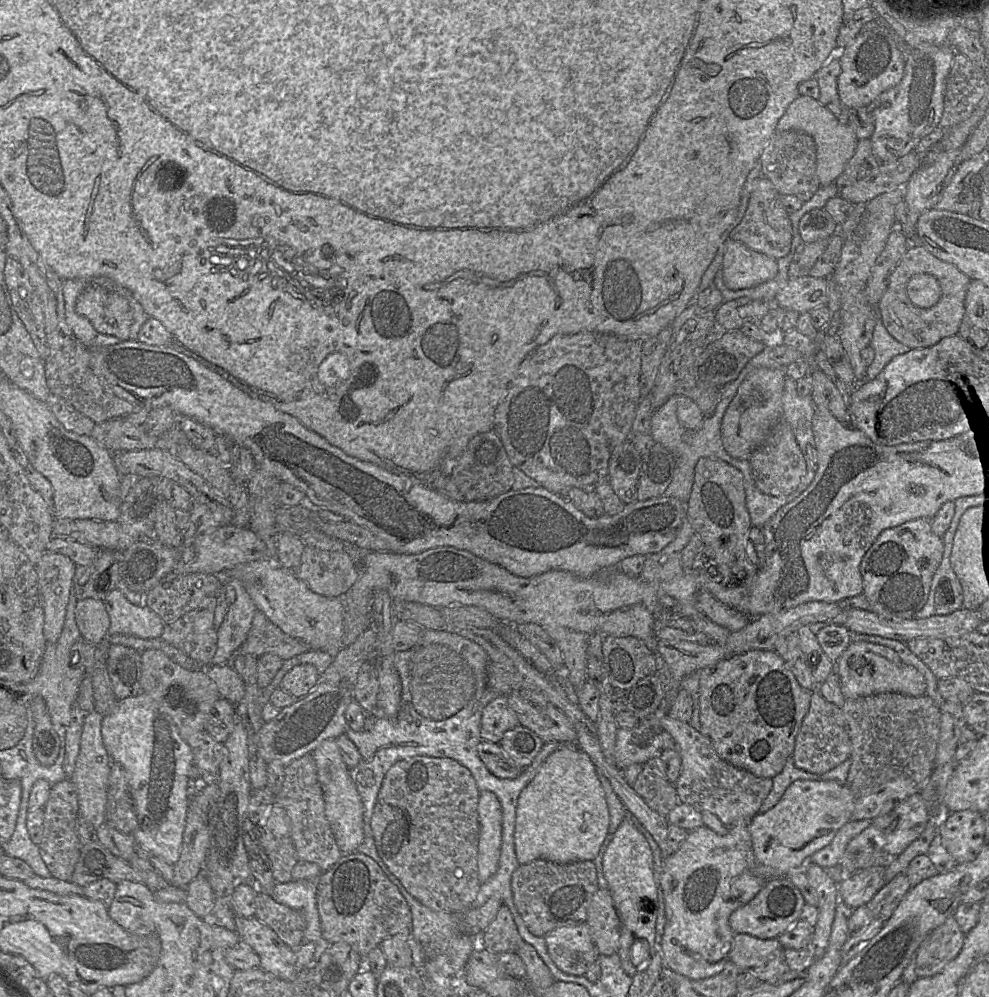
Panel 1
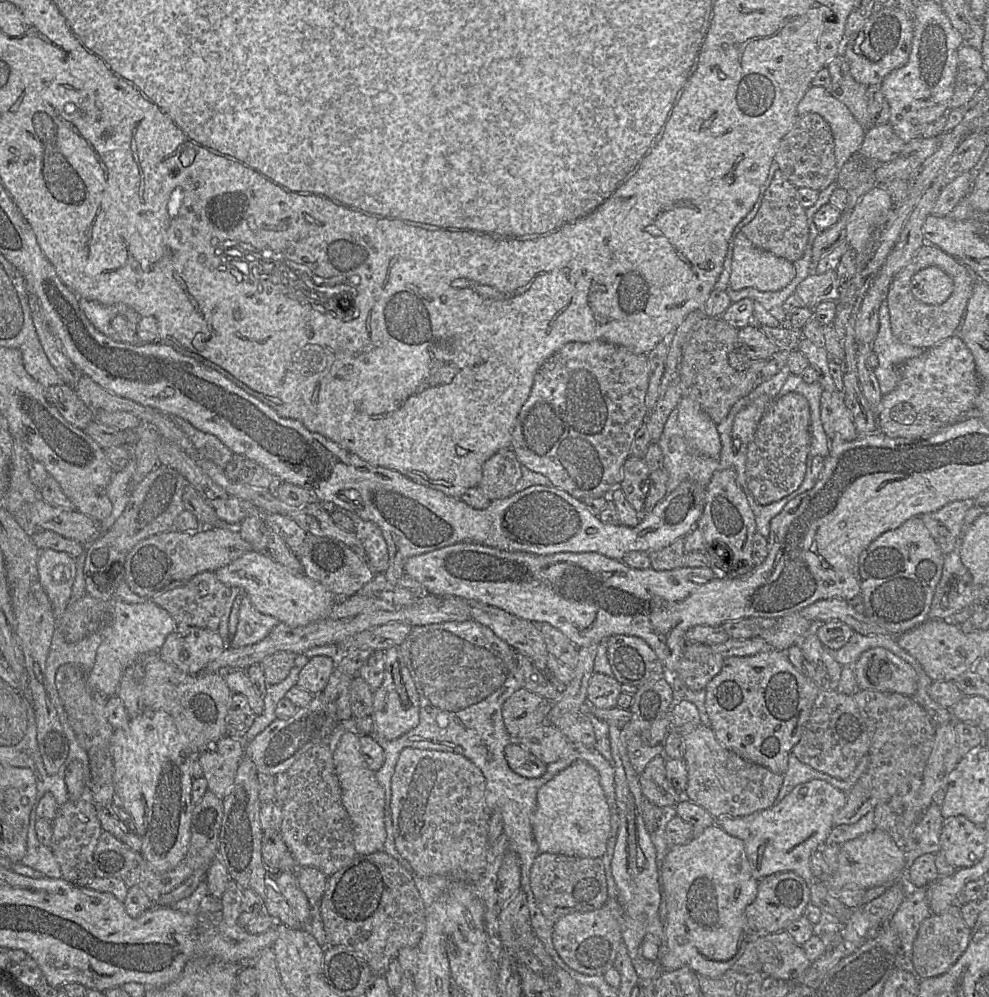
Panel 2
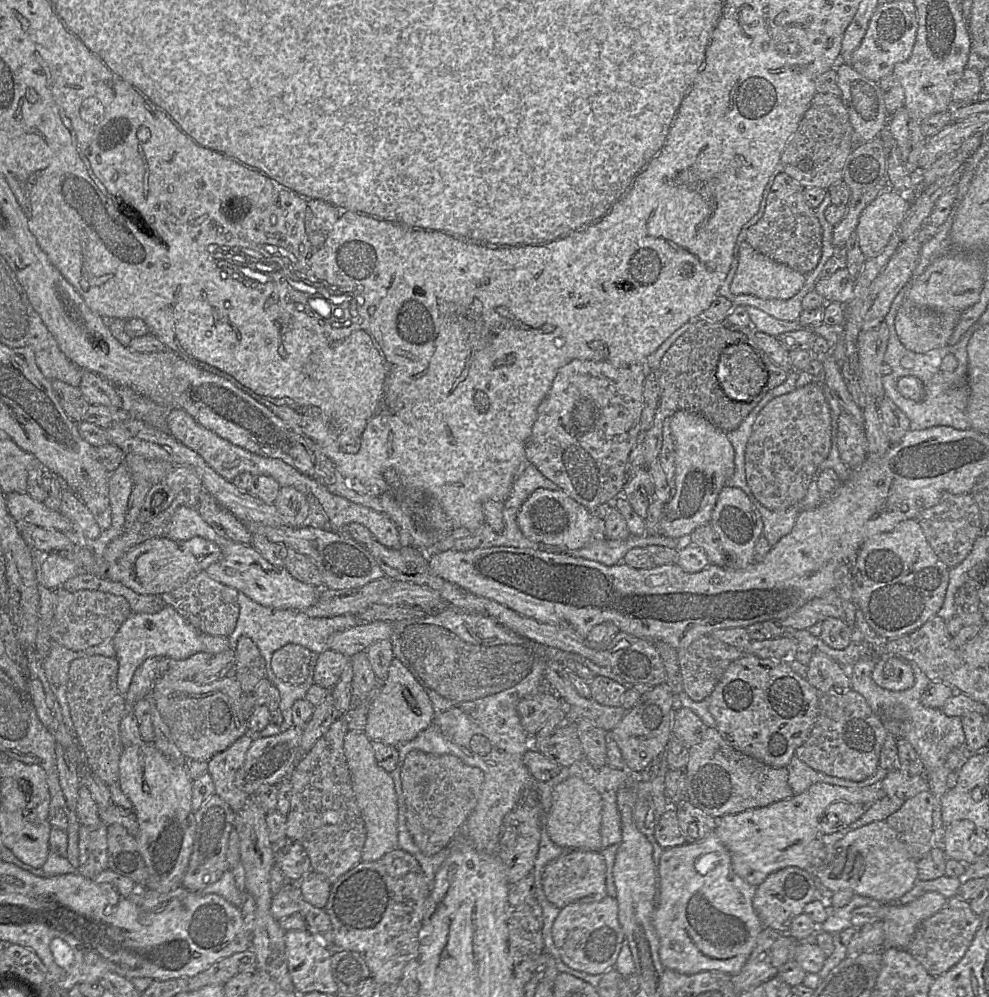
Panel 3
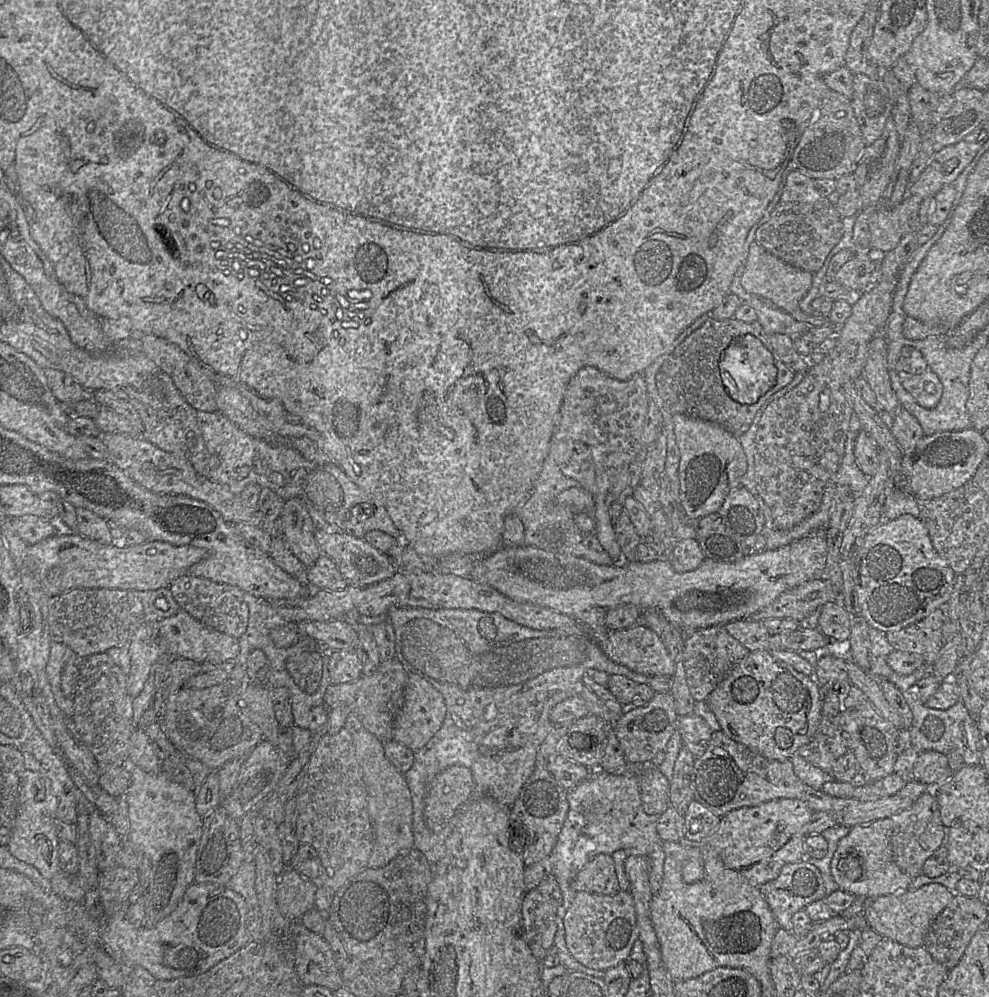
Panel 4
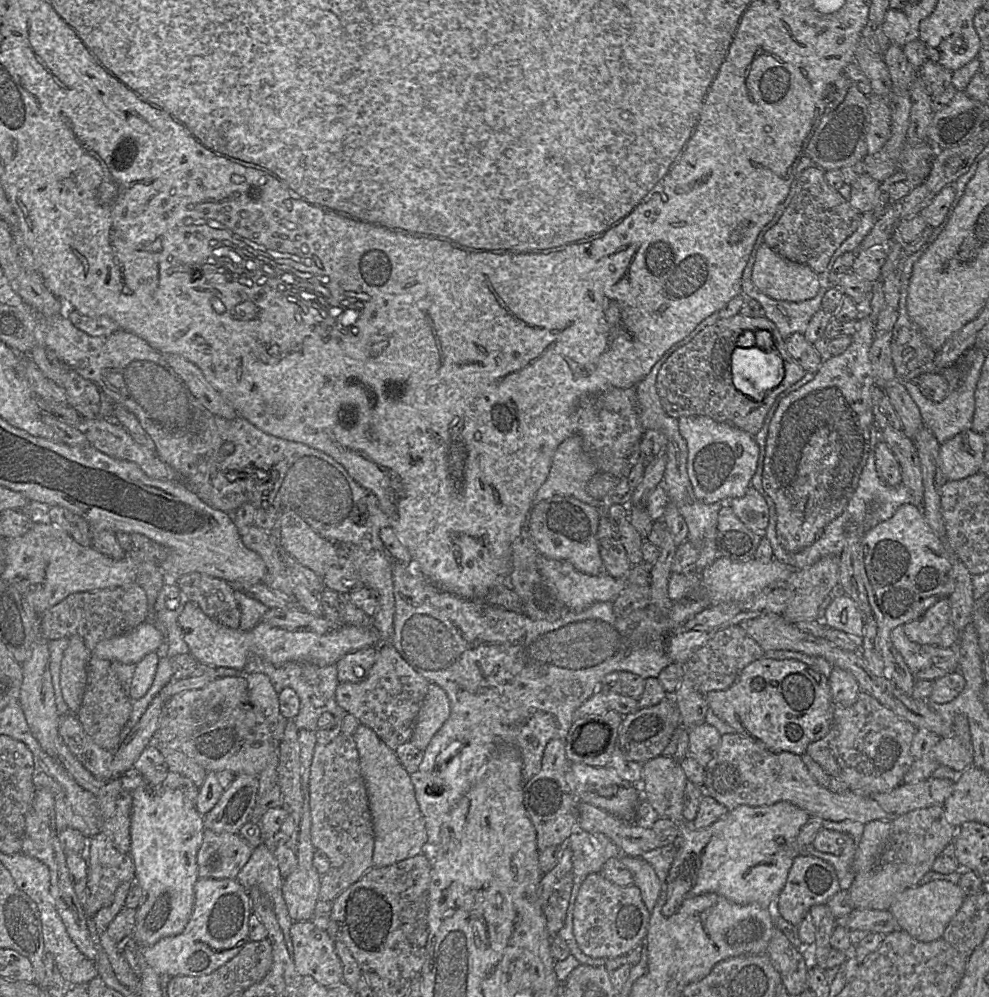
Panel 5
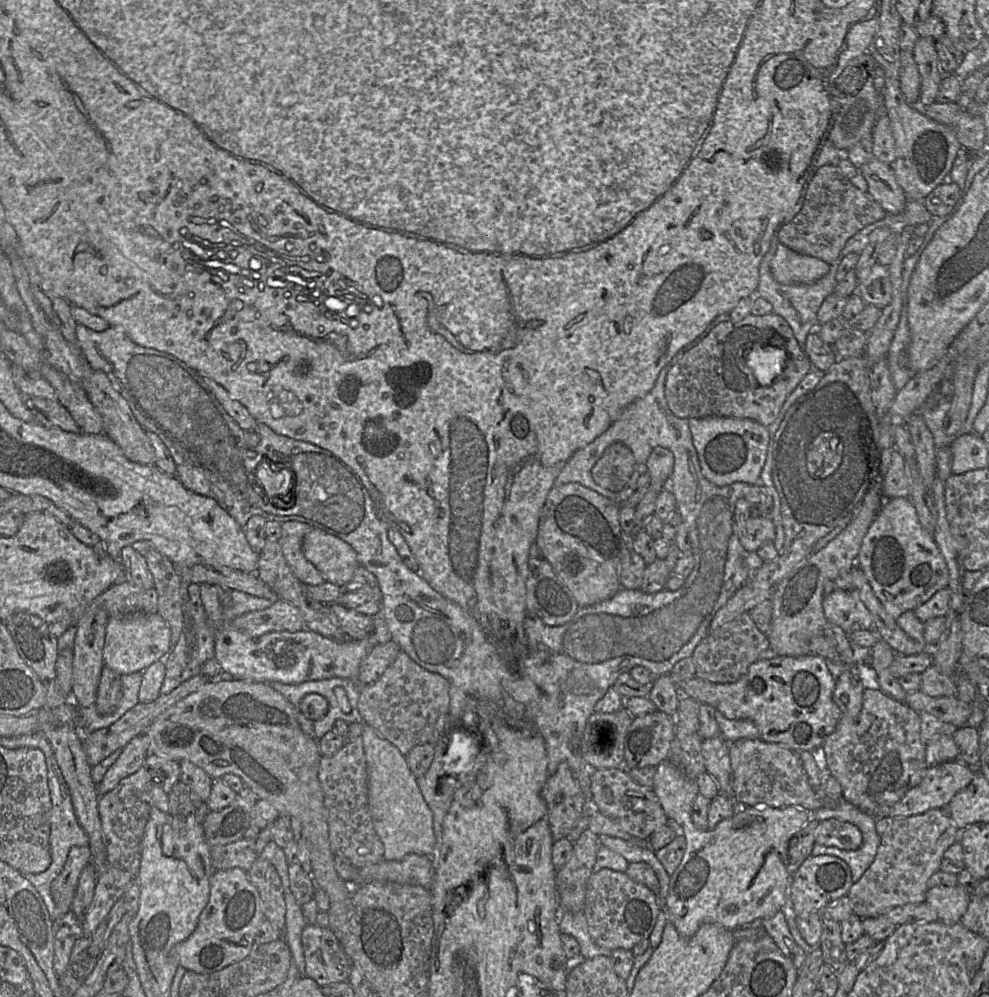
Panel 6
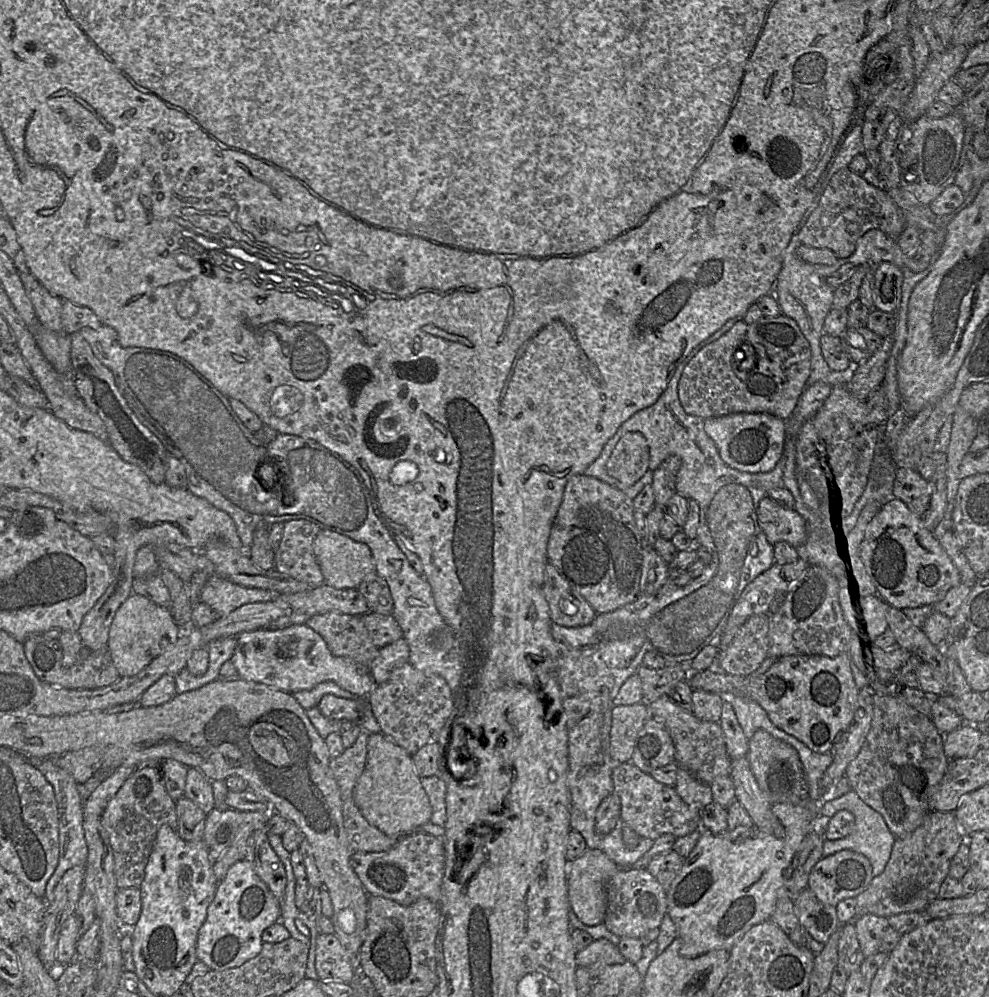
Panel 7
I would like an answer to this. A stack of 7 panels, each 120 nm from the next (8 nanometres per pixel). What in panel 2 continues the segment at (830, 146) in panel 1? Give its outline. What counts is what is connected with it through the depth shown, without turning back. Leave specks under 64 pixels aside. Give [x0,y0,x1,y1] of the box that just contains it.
[797,86,866,169]

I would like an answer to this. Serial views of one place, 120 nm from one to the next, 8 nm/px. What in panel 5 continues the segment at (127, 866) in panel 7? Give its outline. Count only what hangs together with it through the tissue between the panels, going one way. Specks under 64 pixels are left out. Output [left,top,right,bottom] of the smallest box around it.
[96,773,149,854]

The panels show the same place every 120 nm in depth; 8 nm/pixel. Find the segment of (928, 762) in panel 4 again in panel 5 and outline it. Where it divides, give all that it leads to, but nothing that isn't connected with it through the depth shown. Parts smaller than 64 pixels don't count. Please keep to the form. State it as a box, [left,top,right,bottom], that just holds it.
[931,735,973,773]

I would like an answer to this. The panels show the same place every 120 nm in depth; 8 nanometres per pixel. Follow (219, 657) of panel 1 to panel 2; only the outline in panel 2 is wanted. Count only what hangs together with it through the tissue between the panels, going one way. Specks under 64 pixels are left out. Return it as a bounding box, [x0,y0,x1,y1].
[226,592,280,647]

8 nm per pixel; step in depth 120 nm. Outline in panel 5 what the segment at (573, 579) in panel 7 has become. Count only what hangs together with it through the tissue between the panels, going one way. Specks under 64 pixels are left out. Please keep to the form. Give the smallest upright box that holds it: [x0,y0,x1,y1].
[527,495,603,575]

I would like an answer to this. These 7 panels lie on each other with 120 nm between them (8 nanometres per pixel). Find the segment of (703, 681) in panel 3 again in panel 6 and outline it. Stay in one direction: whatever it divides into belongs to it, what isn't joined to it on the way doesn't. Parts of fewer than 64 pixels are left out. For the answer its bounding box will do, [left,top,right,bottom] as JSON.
[692,612,769,683]

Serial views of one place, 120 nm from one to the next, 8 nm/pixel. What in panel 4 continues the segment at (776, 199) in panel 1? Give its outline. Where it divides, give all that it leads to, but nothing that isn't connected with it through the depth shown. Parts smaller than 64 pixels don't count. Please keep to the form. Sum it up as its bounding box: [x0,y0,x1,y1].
[755,170,842,273]

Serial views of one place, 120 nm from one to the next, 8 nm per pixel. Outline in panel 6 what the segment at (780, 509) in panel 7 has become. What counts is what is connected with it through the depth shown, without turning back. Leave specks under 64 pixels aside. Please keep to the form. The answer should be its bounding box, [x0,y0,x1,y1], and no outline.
[733,498,776,552]

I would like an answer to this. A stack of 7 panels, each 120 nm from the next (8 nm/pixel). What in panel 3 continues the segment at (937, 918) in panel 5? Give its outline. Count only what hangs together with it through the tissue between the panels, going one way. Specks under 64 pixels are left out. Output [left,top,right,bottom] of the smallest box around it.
[851,892,947,949]

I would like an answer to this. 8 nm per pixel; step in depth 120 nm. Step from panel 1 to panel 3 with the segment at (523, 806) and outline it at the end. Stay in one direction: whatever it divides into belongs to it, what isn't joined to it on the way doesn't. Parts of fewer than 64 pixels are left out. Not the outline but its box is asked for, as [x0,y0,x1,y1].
[544,776,602,851]

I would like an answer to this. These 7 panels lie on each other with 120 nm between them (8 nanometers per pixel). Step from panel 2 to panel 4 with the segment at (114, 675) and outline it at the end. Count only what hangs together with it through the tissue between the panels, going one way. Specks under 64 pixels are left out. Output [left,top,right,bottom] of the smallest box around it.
[126,609,240,698]

